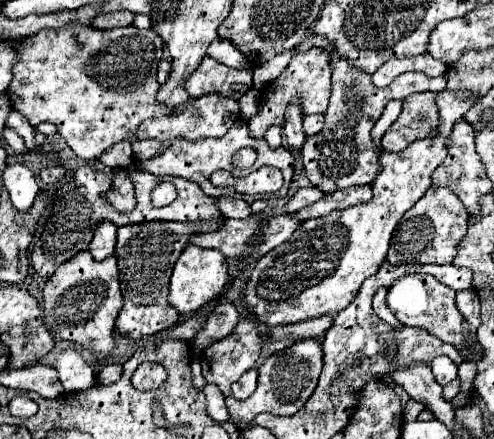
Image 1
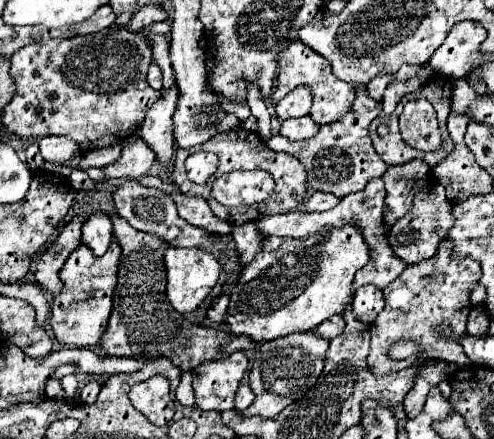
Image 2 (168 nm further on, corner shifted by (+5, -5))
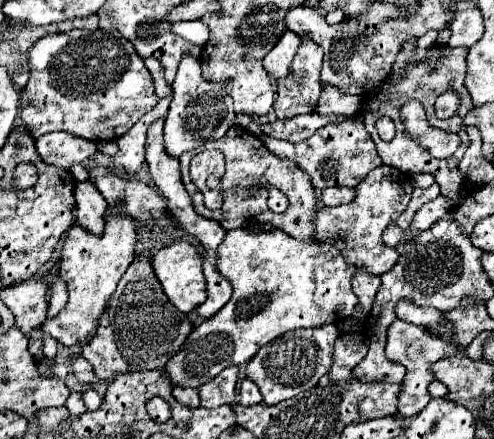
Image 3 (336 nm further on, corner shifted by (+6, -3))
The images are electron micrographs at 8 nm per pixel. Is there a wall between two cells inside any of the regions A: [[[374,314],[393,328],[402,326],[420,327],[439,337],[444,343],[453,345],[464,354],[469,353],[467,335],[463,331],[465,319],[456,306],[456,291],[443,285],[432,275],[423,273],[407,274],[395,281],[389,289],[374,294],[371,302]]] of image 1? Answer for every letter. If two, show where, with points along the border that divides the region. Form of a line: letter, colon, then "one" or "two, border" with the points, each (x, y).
A: two, border (387, 290), (384, 297), (387, 307), (402, 325)

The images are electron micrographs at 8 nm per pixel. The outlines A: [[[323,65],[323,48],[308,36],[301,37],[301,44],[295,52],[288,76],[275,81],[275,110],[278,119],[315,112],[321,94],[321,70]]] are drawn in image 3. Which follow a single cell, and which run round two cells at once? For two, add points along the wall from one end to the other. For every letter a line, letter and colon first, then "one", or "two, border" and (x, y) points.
A: one

